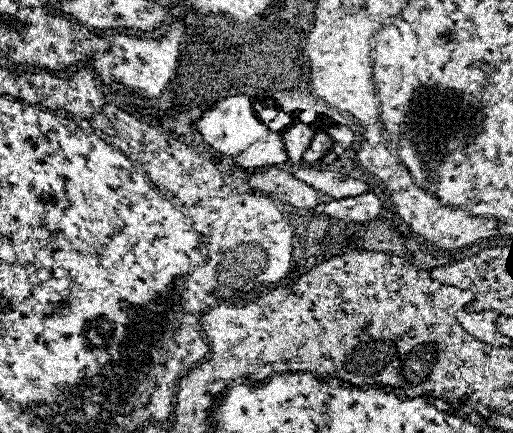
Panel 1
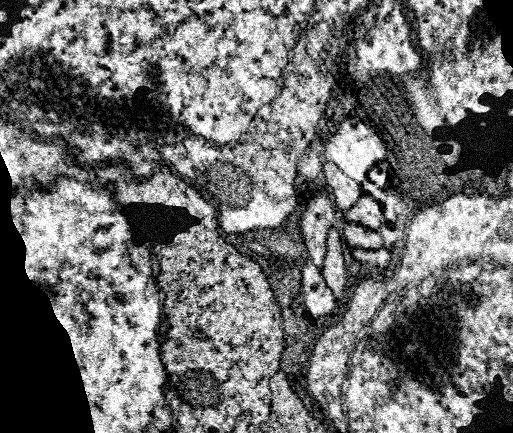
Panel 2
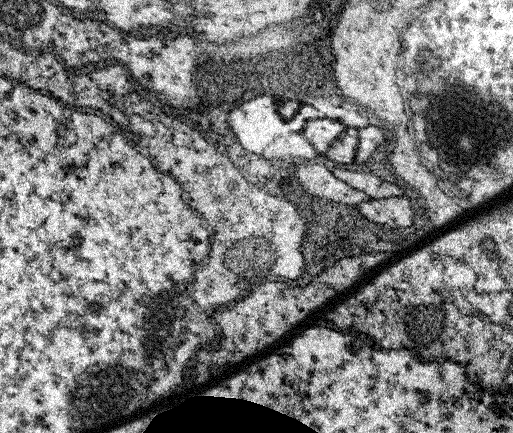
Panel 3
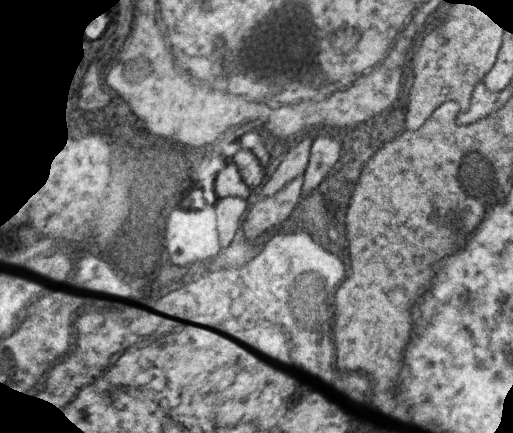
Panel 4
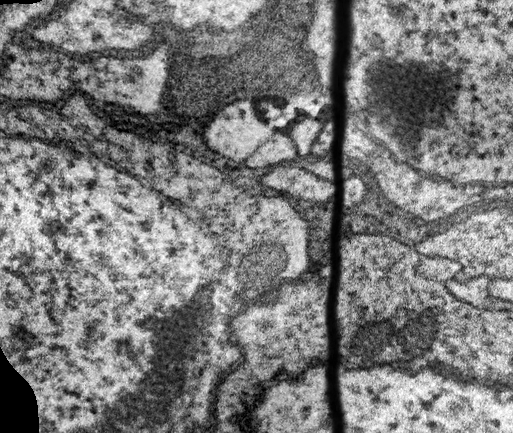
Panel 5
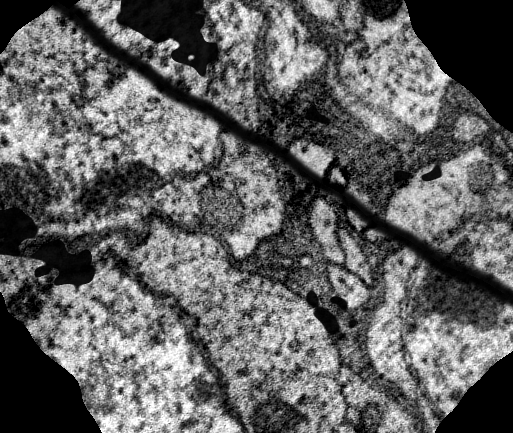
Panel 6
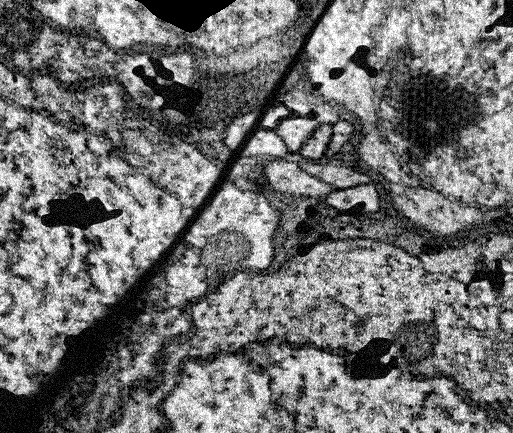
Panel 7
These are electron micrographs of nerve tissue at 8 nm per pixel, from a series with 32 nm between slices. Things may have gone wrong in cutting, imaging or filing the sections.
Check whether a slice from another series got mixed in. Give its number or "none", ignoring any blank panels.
none

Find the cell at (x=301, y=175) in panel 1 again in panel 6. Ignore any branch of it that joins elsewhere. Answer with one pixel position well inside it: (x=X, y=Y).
(x=355, y=258)

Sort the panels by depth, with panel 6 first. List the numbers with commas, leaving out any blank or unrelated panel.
6, 3, 7, 2, 4, 5, 1

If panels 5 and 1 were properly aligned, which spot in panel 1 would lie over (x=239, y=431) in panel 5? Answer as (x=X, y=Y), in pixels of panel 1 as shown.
(x=197, y=425)

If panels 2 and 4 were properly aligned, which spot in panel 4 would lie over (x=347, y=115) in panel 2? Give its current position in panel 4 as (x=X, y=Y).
(x=175, y=263)

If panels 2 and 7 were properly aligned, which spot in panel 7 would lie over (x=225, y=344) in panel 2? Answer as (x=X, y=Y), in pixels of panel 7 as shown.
(x=378, y=303)

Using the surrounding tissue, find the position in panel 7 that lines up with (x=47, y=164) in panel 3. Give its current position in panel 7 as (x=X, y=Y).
(x=44, y=183)

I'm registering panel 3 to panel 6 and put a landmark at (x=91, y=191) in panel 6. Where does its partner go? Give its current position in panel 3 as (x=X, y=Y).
(x=150, y=341)

